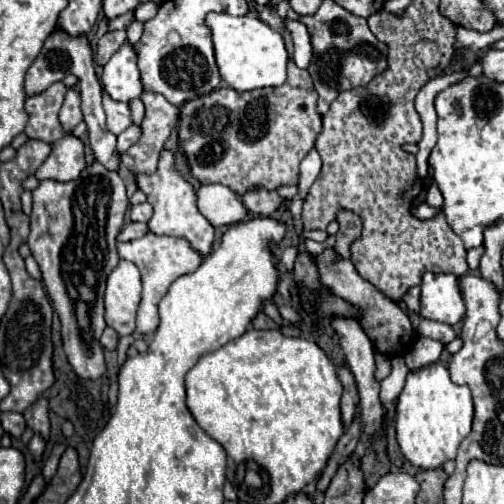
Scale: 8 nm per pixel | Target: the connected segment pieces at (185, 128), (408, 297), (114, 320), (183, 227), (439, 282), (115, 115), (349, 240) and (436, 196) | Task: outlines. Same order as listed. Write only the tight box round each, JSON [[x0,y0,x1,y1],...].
[[179,62,321,194],[403,286,419,312],[105,260,141,336],[137,150,215,256],[421,274,465,324],[103,96,131,136],[335,210,361,258],[425,182,443,208]]

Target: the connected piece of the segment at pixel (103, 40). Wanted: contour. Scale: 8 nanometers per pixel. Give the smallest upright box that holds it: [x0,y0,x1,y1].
[95,32,125,66]

